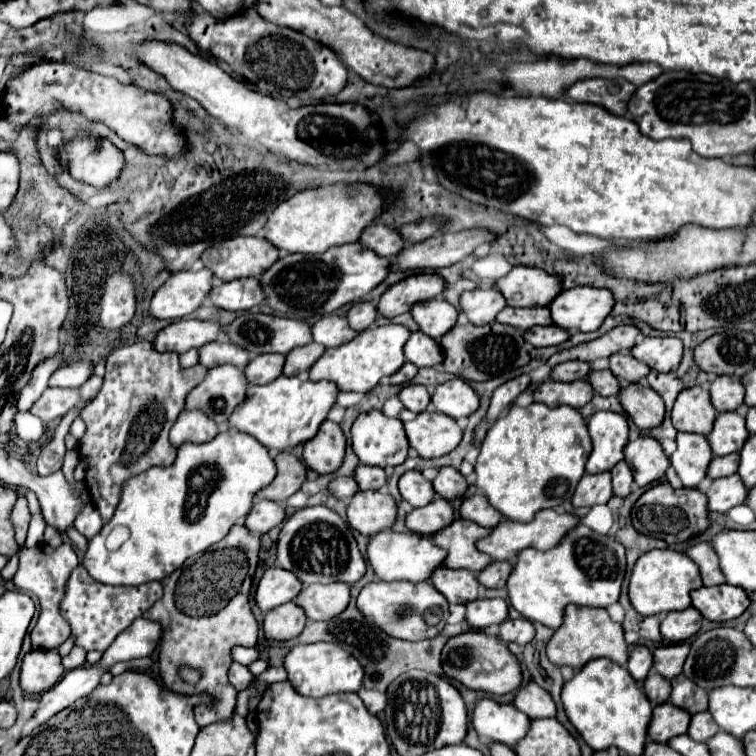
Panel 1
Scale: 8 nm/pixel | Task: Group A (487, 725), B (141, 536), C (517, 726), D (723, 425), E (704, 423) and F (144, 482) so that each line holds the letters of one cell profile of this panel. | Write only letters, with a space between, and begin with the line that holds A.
A C
B F
D
E

